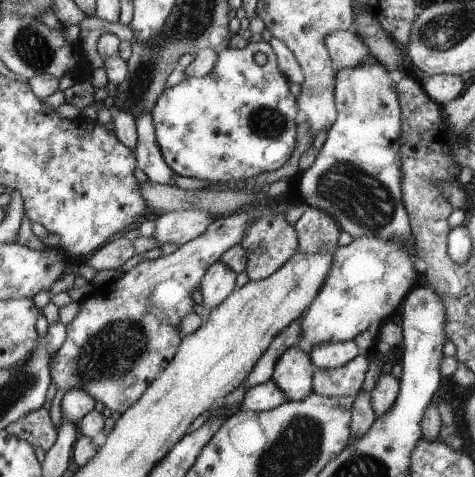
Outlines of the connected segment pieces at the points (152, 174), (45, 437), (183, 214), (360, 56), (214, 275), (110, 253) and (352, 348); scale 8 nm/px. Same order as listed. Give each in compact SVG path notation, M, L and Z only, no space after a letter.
M141 112L134 124L137 144L132 154L136 161L136 167L145 173L148 181L155 182L159 186L172 185L175 182L173 180L175 172L165 165L157 147L150 112Z
M37 408L23 414L15 422L4 427L9 435L17 436L20 440L27 440L34 448L41 448L47 452L56 440L56 430L45 408Z
M193 208L161 212L153 219L154 231L151 238L162 245L172 243L181 246L199 236L216 218L217 214L209 214Z
M347 31L331 32L325 36L325 49L329 52L333 68L345 70L363 62L377 62L369 52L369 45L357 34Z
M213 262L199 280L201 306L207 310L218 306L233 290L235 275L233 270L219 262Z
M111 238L99 246L82 264L93 268L95 271L116 270L134 255L131 241L125 240L125 238L119 238L119 240Z
M353 340L345 342L325 342L313 346L308 353L311 364L317 370L335 370L359 355Z

